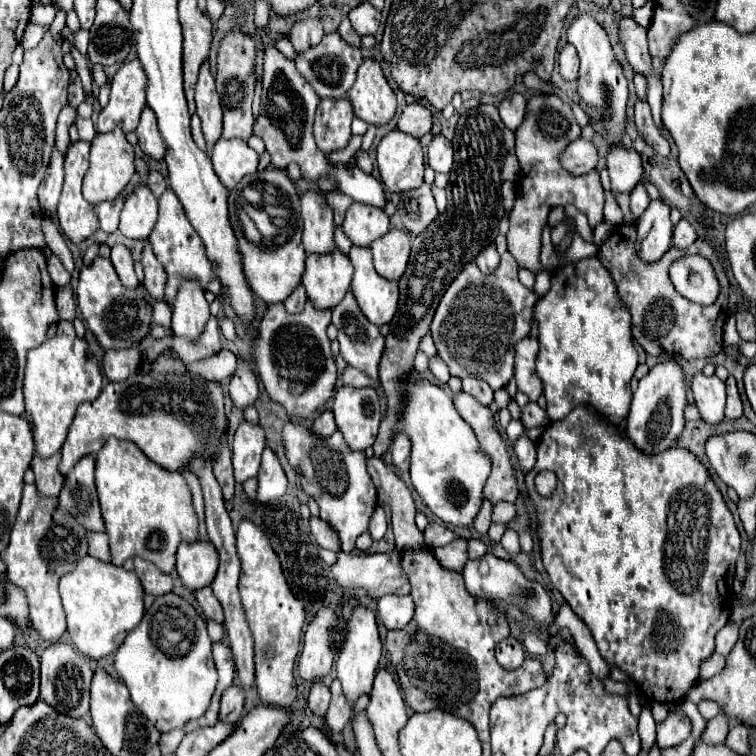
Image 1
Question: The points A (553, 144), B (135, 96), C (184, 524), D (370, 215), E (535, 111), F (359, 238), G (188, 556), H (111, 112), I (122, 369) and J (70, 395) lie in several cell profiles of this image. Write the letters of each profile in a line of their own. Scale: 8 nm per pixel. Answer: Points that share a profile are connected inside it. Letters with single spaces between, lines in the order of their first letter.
A E
B H
C
D F
G
I
J

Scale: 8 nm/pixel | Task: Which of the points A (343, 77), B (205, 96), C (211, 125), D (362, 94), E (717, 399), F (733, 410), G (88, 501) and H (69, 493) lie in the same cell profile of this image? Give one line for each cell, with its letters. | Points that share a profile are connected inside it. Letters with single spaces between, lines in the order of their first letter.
A
B C
D
E
F
G H

